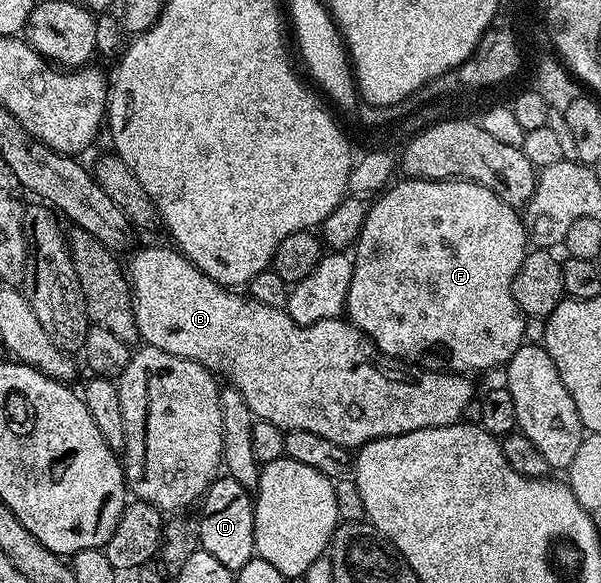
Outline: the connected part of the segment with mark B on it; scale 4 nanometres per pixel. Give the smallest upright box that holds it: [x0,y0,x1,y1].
[127,248,475,447]

